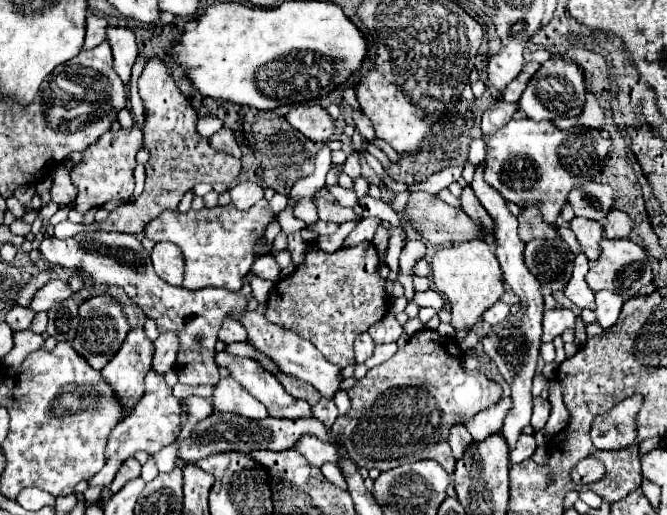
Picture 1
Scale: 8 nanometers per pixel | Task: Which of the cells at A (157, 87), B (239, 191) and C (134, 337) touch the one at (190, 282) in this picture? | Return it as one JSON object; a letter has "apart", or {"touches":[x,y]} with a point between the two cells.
{"A":{"touches":[158,216]},"B":{"touches":[245,209]},"C":"apart"}

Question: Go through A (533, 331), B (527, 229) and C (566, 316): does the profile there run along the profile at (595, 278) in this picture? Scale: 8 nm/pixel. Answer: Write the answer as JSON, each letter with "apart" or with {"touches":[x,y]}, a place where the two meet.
{"A":"apart","B":"apart","C":"apart"}

